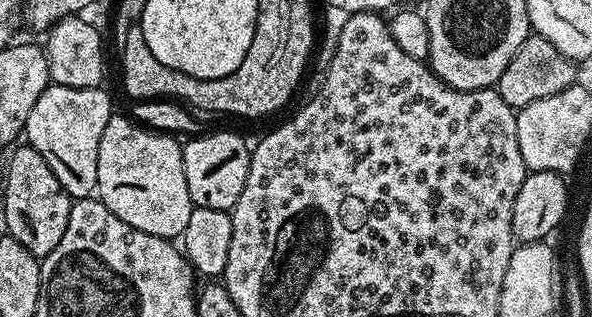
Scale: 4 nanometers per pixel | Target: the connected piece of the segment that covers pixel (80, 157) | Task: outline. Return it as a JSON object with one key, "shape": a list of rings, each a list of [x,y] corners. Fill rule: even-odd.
{"shape":[[[67,86],[46,87],[46,91],[36,100],[32,113],[28,115],[26,129],[24,131],[25,141],[36,152],[48,160],[48,168],[56,172],[56,180],[64,188],[64,192],[70,194],[71,199],[91,197],[98,188],[98,157],[100,156],[100,136],[104,136],[104,128],[108,128],[108,120],[112,117],[110,110],[110,98],[105,94],[105,89],[93,86],[92,88],[68,88]]]}

